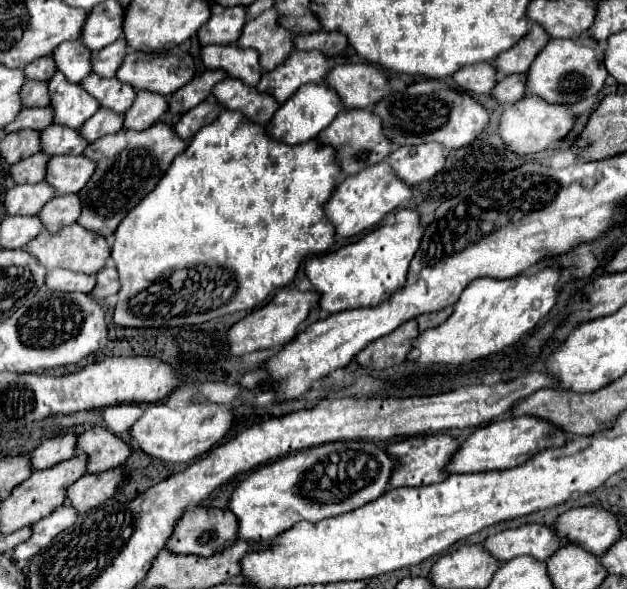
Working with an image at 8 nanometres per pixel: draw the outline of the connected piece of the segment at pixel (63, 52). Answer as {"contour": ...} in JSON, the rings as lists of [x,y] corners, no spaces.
{"contour":[[[81,40],[63,42],[55,52],[57,70],[61,70],[71,82],[81,82],[91,72],[91,50]]]}

